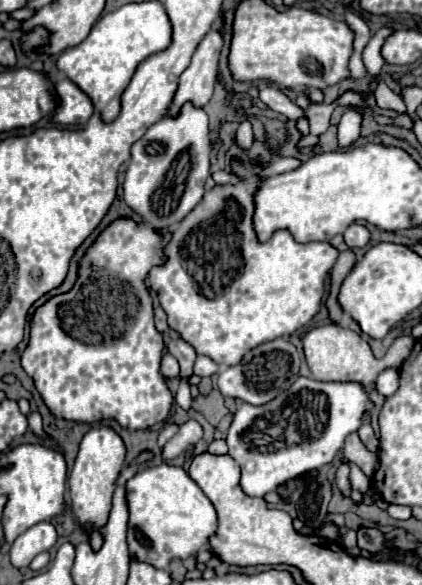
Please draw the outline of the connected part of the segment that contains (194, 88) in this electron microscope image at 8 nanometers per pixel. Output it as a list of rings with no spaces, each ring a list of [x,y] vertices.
[[[220,19],[216,21],[216,29],[212,29],[198,45],[196,53],[192,55],[192,63],[180,75],[180,85],[176,95],[170,103],[166,117],[178,117],[184,103],[192,103],[194,107],[204,107],[216,83],[216,69],[218,69],[218,55],[222,49],[222,35],[220,35]]]

